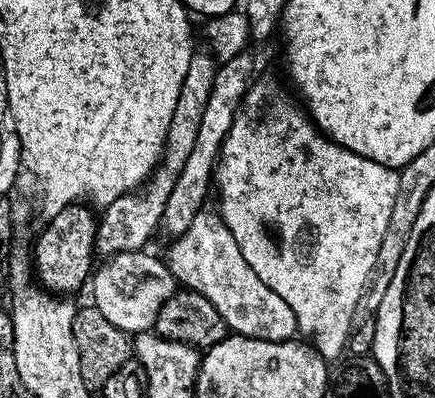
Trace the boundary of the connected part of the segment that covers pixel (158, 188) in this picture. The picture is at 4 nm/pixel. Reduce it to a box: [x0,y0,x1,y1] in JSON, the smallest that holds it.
[95,49,217,256]

